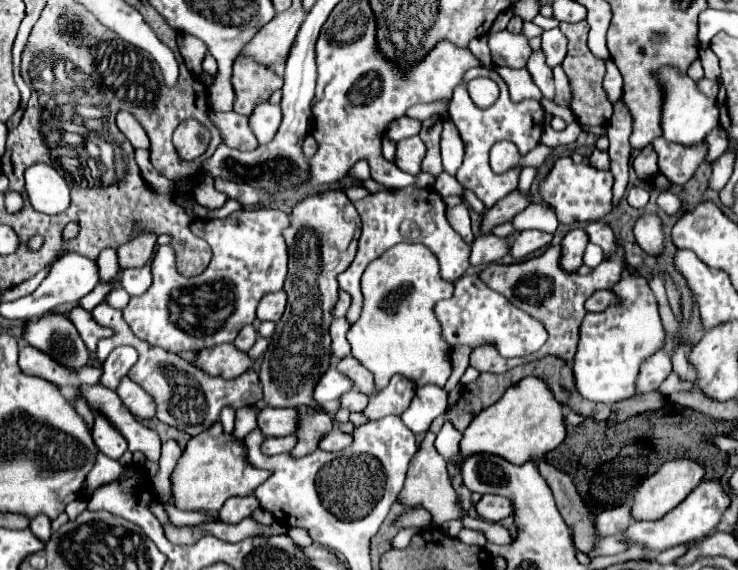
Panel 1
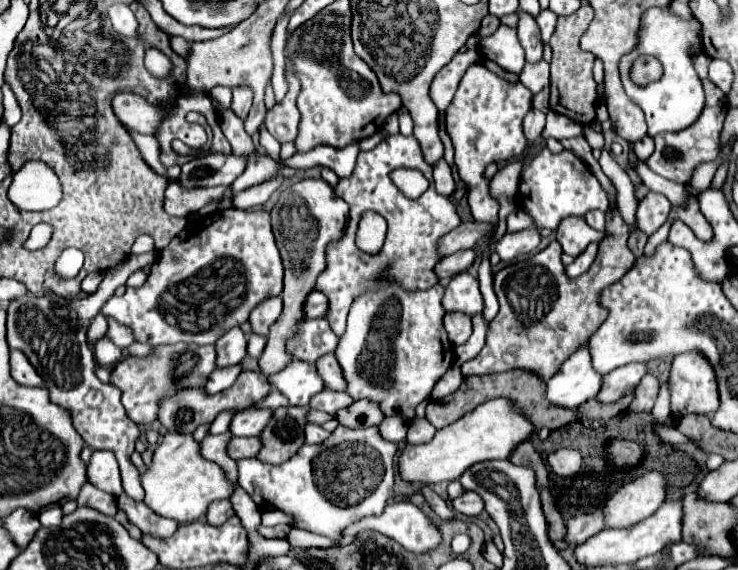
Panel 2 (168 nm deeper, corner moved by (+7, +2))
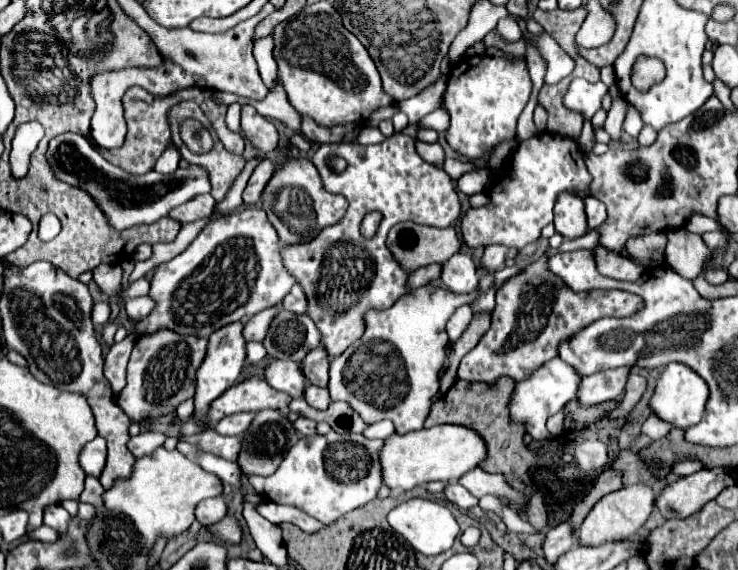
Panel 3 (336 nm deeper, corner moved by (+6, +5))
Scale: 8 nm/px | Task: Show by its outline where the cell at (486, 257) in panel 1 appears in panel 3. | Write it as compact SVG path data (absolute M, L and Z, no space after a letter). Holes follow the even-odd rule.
M428 264L428 266L422 266L422 268L414 270L414 272L410 272L410 274L408 274L408 280L406 280L408 290L426 286L426 284L430 284L432 280L436 280L436 278L440 276L440 268L442 268L442 264Z

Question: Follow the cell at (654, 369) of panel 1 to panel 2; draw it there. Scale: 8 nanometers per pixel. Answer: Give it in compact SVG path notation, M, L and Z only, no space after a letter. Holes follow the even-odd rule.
M629 363L617 367L615 371L605 375L605 383L597 395L603 403L613 403L637 389L643 375L647 375L647 363Z

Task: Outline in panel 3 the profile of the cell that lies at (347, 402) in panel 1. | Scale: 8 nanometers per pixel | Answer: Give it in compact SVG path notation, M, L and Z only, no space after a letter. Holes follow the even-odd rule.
M306 386L304 388L304 400L314 406L316 410L326 410L330 406L330 394L326 388L318 388L318 386Z

